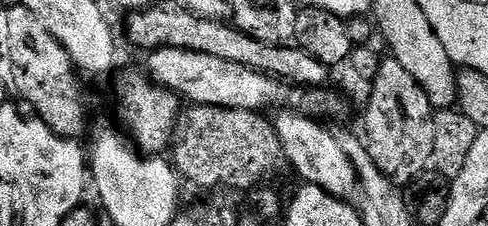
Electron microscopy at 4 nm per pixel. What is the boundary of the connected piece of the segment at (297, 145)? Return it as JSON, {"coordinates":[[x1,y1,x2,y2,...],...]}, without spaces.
{"coordinates":[[285,109,281,115,275,119,277,136,281,142,281,147,285,150,285,158,289,165,302,175,306,184,314,187,322,187,324,191,336,196,337,199,346,201,352,200,352,195,358,194,357,173,348,159,347,154,343,153,343,148,337,140,334,132,329,132,327,128,320,127,316,118,302,115,292,109]]}

